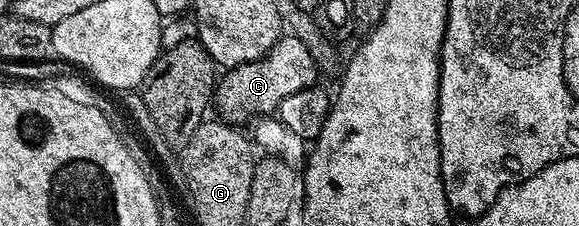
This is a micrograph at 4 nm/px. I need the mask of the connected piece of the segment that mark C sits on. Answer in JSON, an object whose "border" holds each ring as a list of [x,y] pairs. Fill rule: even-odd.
{"border":[[[293,35],[279,37],[266,56],[252,63],[244,63],[235,69],[225,70],[226,78],[219,80],[216,85],[217,116],[223,122],[240,123],[251,119],[261,119],[273,114],[288,99],[288,95],[296,95],[296,91],[309,89],[320,77],[317,63],[309,54],[308,47]]]}

